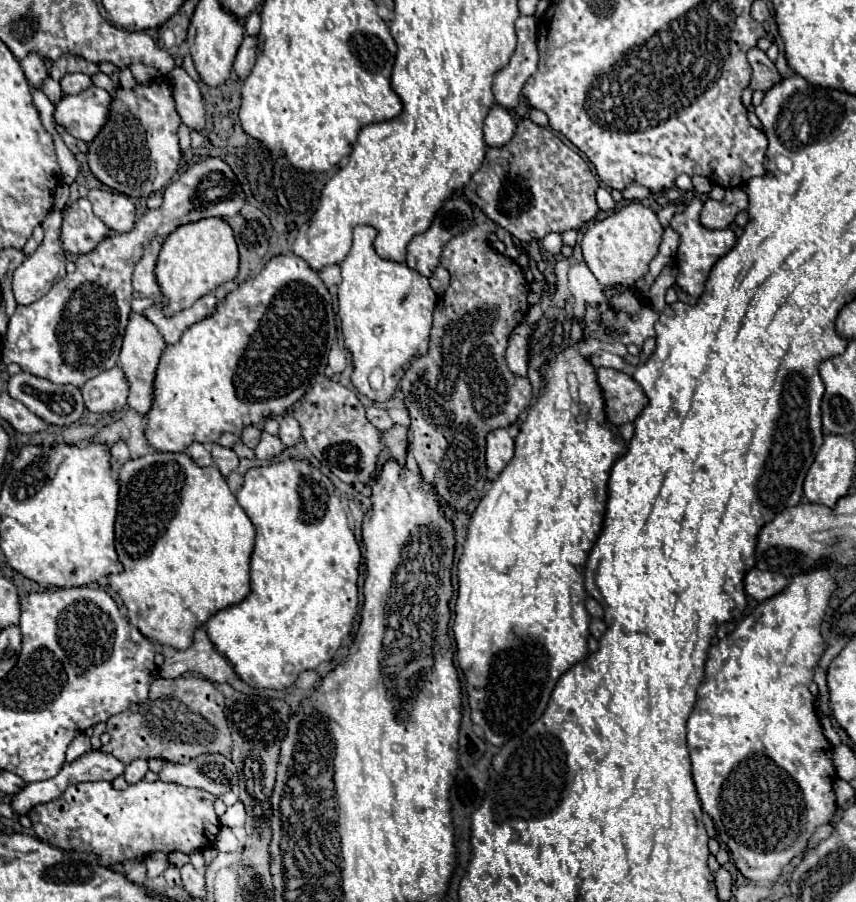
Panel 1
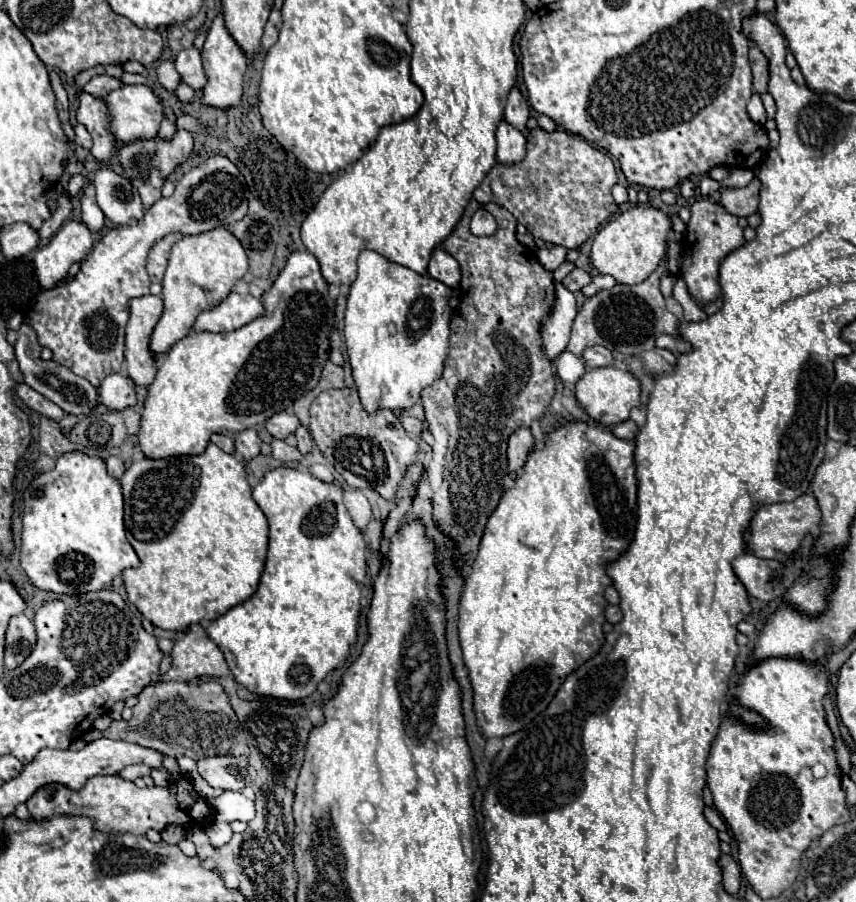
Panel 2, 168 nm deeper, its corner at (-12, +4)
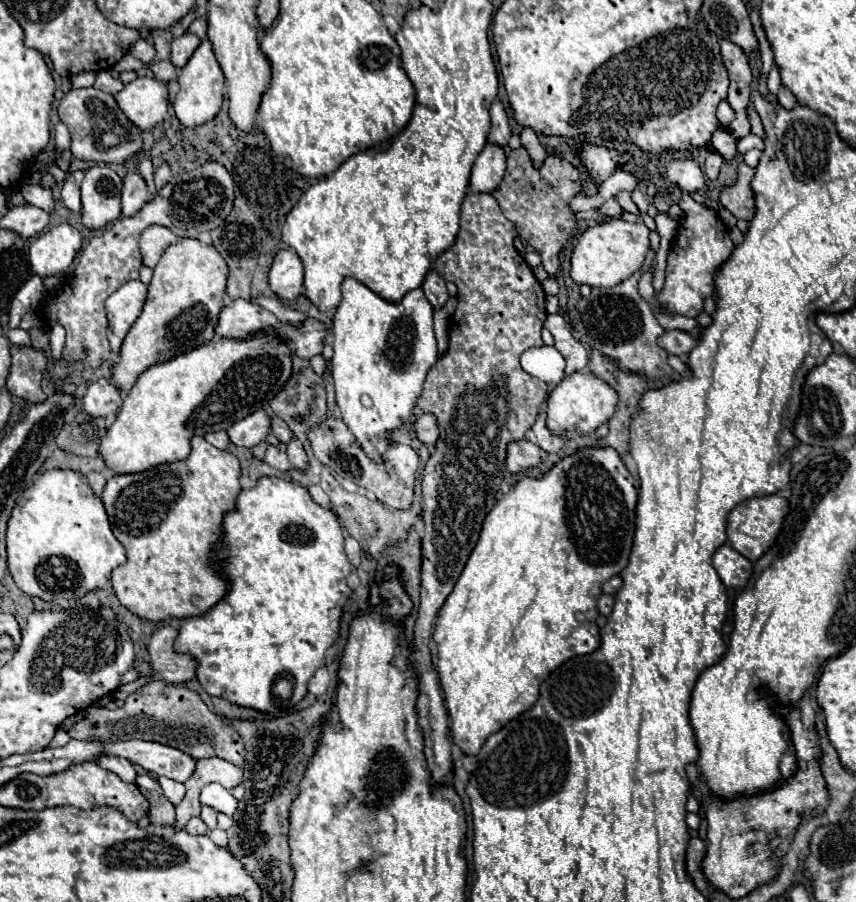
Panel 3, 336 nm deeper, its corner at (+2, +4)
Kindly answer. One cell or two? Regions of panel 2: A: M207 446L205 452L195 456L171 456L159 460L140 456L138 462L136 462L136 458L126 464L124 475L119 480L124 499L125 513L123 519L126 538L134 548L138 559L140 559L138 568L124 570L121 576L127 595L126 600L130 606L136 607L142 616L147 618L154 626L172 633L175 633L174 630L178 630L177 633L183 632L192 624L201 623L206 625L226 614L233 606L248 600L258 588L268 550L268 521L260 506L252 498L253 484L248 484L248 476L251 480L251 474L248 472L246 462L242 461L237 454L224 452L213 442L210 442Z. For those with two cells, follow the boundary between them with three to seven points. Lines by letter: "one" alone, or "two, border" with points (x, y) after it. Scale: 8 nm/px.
A: one

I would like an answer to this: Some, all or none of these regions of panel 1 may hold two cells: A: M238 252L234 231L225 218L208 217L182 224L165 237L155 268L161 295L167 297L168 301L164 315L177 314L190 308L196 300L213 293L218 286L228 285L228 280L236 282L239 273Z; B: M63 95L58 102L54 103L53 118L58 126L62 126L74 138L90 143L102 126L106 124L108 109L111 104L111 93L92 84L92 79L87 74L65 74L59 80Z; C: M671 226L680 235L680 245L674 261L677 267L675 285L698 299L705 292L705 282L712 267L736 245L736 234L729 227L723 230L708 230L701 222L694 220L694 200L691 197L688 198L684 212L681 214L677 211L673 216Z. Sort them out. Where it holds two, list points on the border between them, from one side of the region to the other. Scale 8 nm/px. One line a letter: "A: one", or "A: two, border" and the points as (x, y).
A: one
B: two, border (92, 85), (77, 93), (63, 95)
C: one

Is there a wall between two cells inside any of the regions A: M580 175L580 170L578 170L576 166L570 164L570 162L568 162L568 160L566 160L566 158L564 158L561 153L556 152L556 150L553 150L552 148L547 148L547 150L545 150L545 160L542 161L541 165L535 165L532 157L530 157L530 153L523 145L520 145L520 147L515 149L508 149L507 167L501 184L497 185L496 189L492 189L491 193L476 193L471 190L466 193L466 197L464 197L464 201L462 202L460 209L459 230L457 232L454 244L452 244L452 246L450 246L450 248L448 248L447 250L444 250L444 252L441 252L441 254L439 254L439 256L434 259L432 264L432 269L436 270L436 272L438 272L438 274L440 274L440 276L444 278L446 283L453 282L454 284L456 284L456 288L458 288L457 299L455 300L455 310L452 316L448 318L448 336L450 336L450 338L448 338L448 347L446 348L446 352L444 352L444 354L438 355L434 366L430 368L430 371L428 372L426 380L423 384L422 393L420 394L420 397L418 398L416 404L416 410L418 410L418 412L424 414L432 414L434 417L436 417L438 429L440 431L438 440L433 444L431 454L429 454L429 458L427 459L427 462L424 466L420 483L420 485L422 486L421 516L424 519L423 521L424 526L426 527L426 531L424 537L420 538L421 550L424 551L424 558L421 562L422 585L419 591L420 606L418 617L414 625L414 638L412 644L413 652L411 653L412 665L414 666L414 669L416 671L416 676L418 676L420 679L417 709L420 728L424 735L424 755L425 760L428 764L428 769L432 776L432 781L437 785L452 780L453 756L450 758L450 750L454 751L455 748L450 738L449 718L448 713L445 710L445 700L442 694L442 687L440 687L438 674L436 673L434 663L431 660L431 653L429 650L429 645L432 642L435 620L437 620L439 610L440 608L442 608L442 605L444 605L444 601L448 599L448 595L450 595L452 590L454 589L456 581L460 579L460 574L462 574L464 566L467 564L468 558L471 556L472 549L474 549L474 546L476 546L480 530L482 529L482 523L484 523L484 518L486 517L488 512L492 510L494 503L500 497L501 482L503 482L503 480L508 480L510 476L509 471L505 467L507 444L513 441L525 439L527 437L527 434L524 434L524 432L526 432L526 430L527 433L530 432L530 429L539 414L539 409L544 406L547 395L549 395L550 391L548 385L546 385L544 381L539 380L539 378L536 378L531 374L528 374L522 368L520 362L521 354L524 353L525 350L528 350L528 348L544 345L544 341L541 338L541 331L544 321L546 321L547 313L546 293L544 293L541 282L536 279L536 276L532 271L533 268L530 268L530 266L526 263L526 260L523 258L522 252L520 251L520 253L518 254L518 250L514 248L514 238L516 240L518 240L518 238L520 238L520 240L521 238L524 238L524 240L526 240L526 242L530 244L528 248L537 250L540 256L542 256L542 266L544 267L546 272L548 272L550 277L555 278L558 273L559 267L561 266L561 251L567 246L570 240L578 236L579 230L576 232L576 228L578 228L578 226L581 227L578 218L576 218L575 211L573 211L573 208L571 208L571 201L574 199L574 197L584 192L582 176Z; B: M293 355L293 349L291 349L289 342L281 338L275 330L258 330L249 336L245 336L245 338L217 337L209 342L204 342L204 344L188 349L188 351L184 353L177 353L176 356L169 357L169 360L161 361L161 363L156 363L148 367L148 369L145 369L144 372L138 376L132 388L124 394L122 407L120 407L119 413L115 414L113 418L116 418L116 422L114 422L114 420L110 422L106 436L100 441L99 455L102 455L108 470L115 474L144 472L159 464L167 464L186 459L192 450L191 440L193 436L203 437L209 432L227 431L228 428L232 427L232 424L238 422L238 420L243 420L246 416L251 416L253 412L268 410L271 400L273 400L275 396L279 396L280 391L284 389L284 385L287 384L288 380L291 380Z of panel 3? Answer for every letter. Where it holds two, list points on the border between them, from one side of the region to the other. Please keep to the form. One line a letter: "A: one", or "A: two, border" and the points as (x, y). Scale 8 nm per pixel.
A: two, border (491, 193), (501, 212), (513, 223), (518, 237)
B: one

